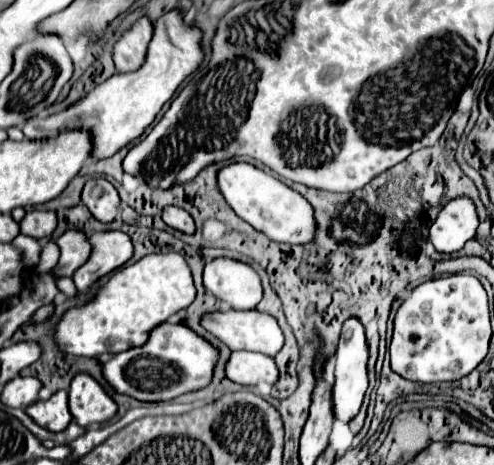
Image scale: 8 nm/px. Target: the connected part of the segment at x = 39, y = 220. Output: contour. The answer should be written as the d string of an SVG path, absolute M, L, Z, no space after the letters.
M29 211L23 219L21 219L21 233L31 235L35 239L45 239L49 237L55 227L57 227L57 213L55 211Z

